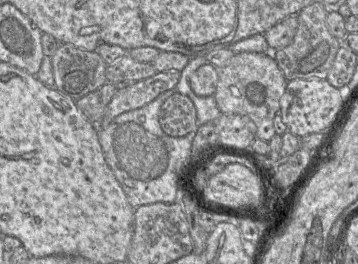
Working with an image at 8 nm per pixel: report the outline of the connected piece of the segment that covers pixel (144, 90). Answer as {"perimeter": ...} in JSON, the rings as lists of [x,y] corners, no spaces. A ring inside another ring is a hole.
{"perimeter":[[[169,70],[157,72],[155,75],[127,83],[112,97],[106,107],[99,126],[107,126],[120,114],[139,109],[156,99],[160,94],[174,88],[179,82],[181,71]]]}

